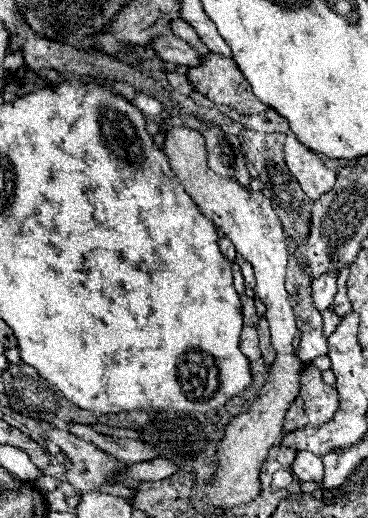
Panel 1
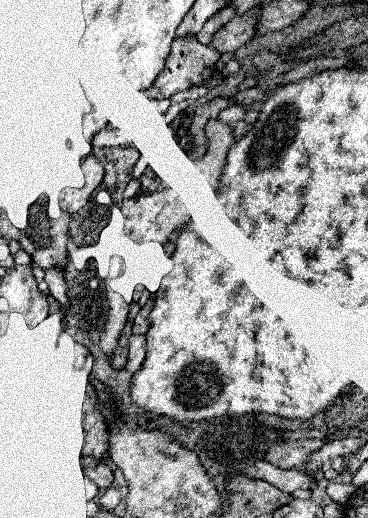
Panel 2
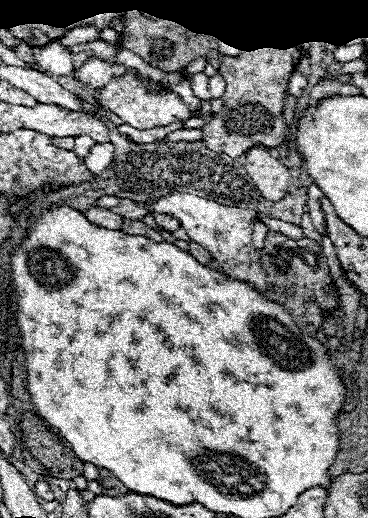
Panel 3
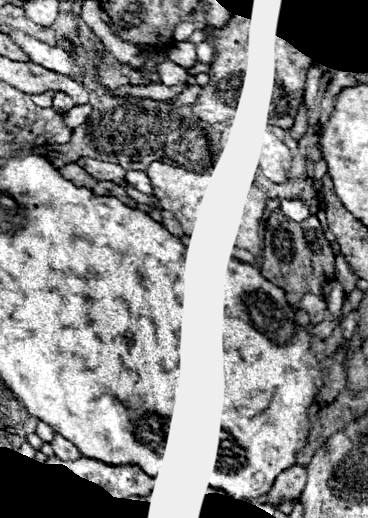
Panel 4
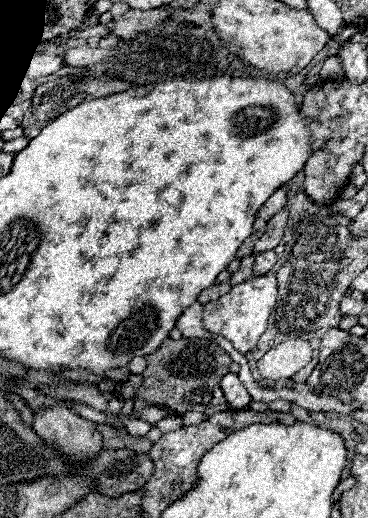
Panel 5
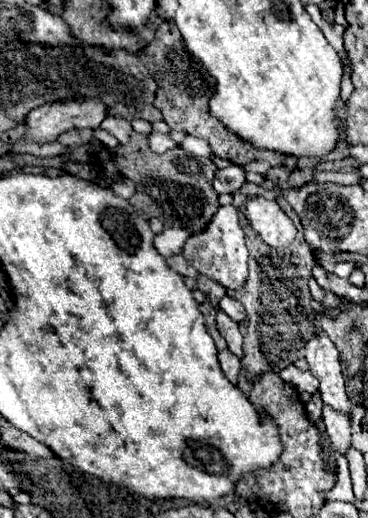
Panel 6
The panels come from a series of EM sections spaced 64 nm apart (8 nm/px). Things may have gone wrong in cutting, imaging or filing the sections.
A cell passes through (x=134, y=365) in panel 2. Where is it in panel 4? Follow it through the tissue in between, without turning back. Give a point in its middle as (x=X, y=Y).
(x=78, y=177)

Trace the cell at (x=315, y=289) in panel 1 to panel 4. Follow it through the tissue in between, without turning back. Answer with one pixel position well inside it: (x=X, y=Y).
(x=188, y=97)

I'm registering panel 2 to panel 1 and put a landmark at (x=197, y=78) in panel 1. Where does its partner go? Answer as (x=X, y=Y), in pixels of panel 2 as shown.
(x=201, y=69)

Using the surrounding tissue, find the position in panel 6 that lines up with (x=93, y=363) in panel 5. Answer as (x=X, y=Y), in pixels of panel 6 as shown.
(x=83, y=182)

